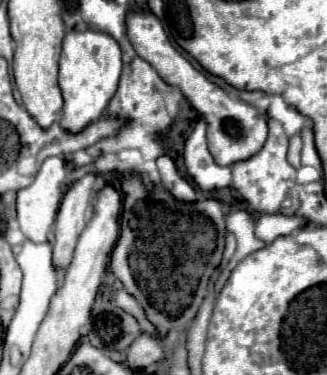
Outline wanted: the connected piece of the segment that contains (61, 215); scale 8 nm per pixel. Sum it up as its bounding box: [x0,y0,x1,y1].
[53,173,95,269]

